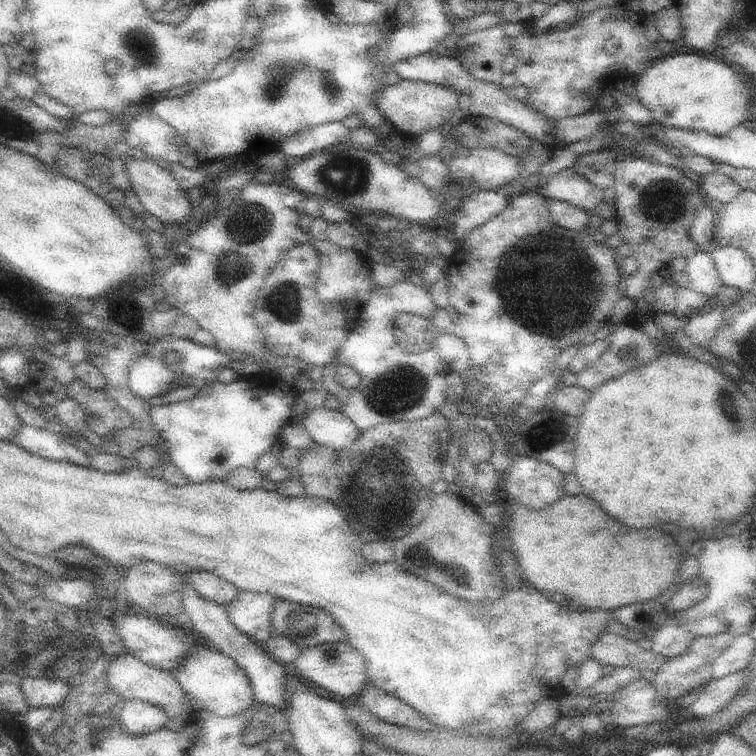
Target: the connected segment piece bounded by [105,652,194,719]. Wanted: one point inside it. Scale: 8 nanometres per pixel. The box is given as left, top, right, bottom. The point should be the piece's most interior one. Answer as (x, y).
(131, 678)

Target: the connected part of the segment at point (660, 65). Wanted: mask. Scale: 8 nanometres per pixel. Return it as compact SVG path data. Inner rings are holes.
M679 49L654 61L632 80L630 91L650 110L654 122L686 130L728 134L748 118L751 80L720 56Z

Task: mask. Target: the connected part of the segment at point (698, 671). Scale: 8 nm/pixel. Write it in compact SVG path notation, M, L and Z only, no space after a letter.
M730 633L698 637L683 655L664 661L661 669L655 672L654 680L651 681L658 696L661 699L674 700L706 686L712 680L714 662L732 644L733 640L734 637Z

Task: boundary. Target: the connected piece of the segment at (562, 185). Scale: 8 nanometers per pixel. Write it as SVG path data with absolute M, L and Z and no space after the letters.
M563 169L554 174L546 186L545 196L551 201L562 201L592 212L604 200L604 192L582 178L574 169Z

